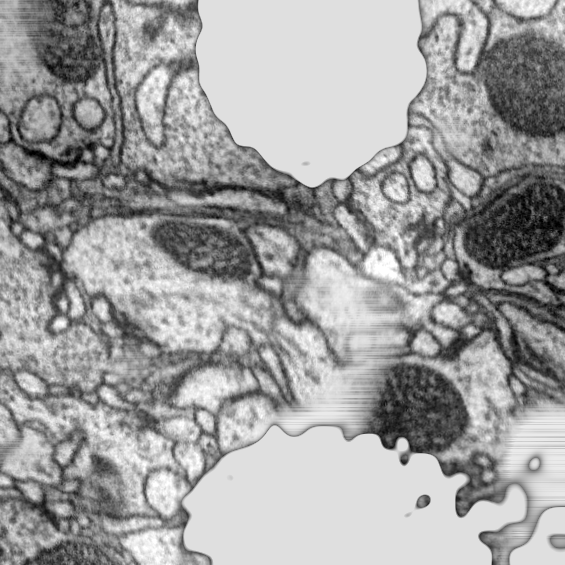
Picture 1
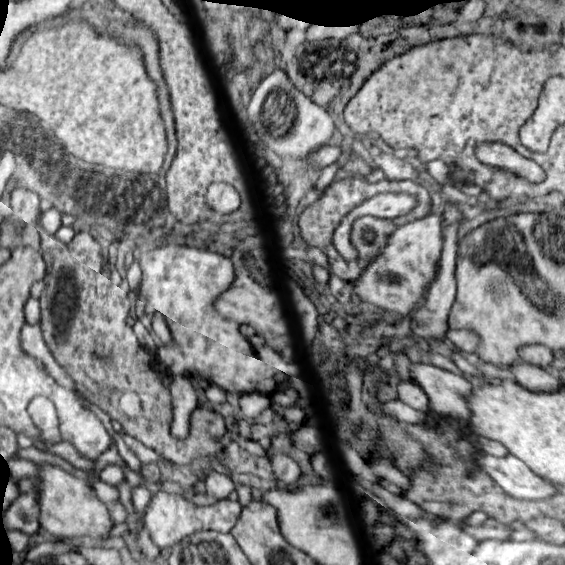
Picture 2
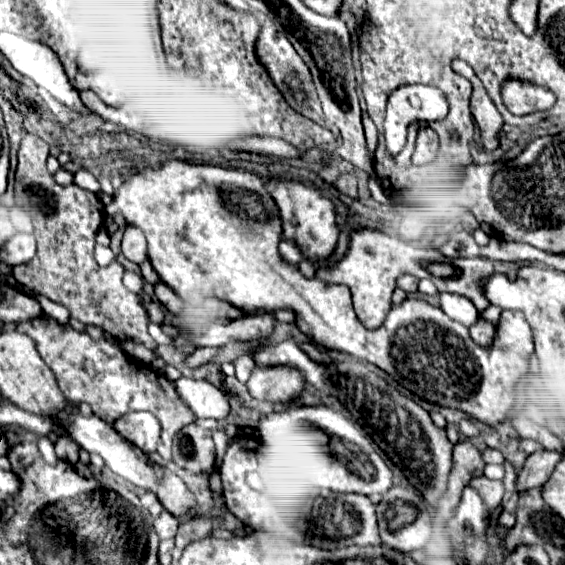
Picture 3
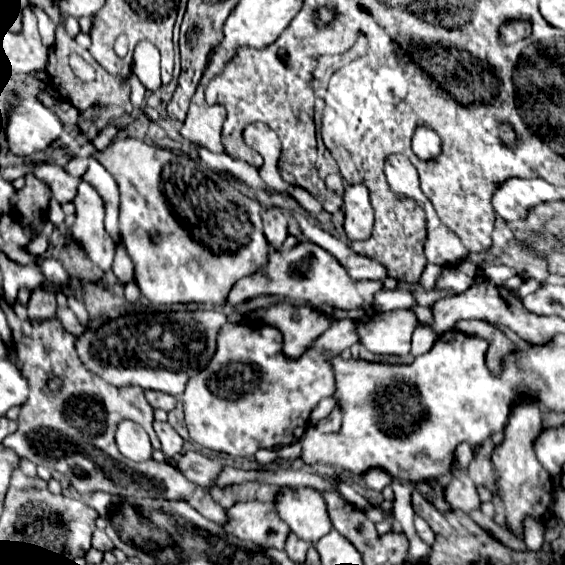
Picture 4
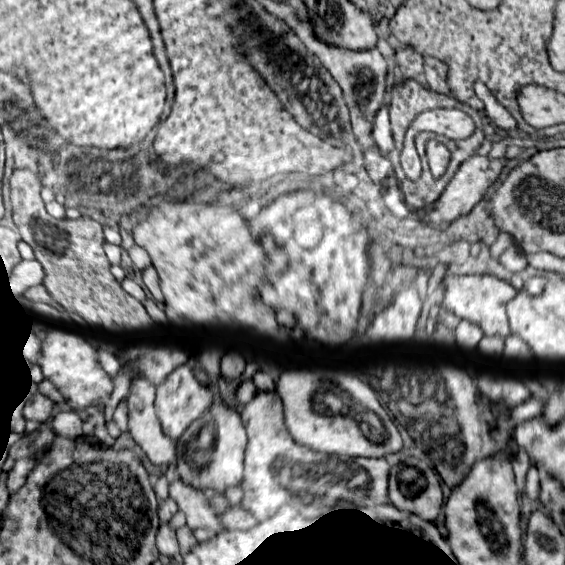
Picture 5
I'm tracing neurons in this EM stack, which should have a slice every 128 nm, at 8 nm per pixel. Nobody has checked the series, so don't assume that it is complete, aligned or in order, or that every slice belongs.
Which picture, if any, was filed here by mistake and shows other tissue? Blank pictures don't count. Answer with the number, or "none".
none

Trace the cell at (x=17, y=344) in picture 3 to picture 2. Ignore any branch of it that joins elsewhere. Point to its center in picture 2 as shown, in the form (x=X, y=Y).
(x=70, y=510)

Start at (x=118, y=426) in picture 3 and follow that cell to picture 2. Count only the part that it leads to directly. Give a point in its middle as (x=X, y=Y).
(x=169, y=520)

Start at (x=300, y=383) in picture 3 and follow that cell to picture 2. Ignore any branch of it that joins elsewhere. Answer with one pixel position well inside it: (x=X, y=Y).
(x=287, y=471)

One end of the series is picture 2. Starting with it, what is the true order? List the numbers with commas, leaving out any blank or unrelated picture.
2, 5, 3, 1, 4

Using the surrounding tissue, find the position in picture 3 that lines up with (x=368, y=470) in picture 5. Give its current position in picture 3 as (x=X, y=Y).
(x=350, y=503)

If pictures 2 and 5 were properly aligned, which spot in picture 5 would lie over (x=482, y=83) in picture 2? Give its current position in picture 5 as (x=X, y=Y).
(x=514, y=6)

